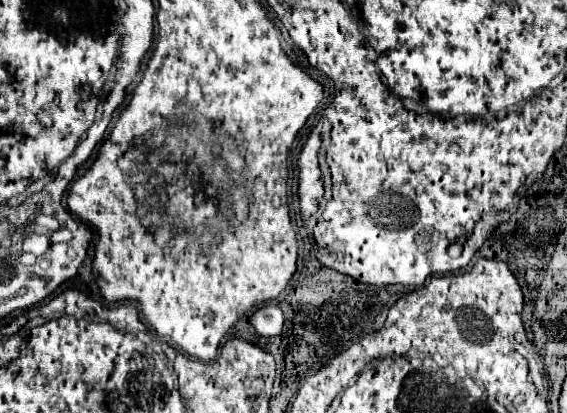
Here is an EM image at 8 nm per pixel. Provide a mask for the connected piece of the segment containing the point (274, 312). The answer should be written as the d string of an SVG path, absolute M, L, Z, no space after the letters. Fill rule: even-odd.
M276 305L262 307L252 315L252 325L262 337L278 337L282 333L284 313Z

